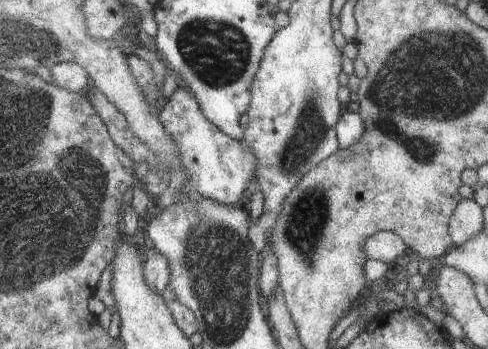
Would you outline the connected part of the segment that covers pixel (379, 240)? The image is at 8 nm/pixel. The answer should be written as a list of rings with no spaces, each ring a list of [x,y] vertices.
[[[389,231],[378,232],[370,238],[366,238],[364,254],[369,260],[379,261],[391,266],[409,256],[402,238]]]

